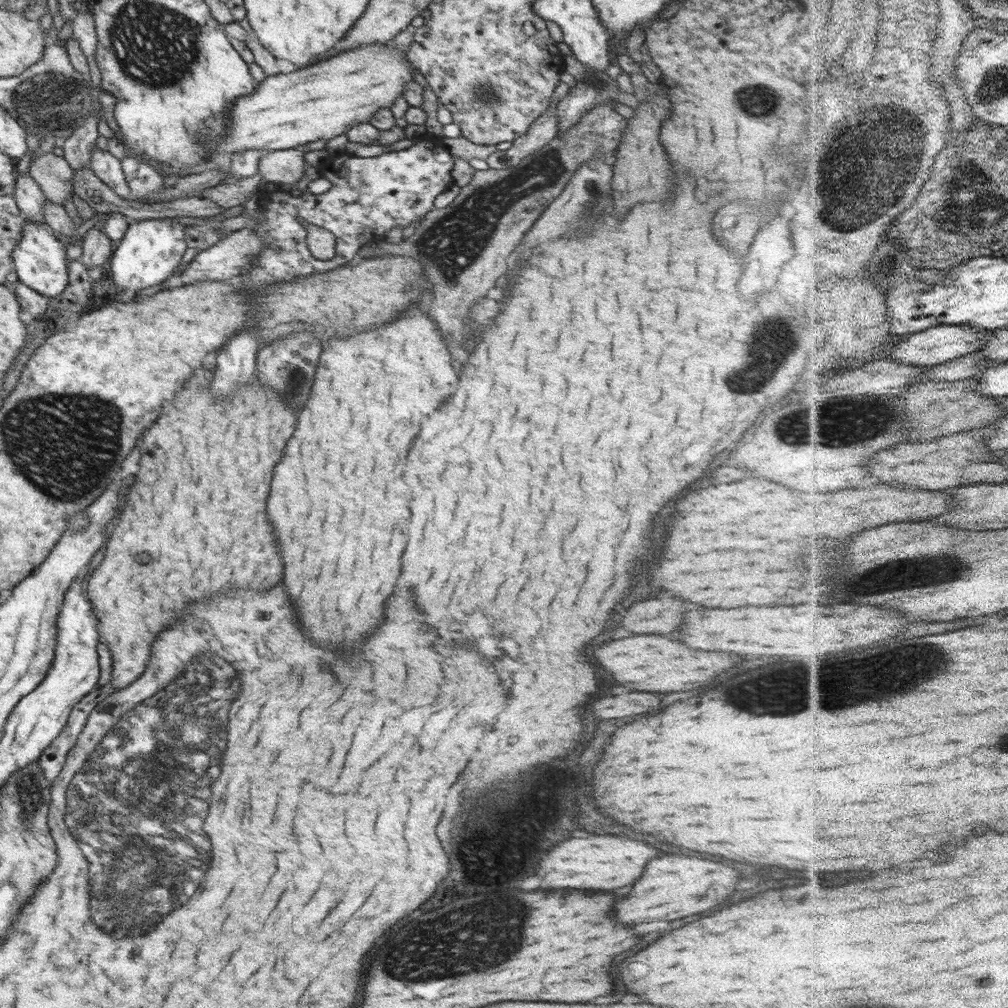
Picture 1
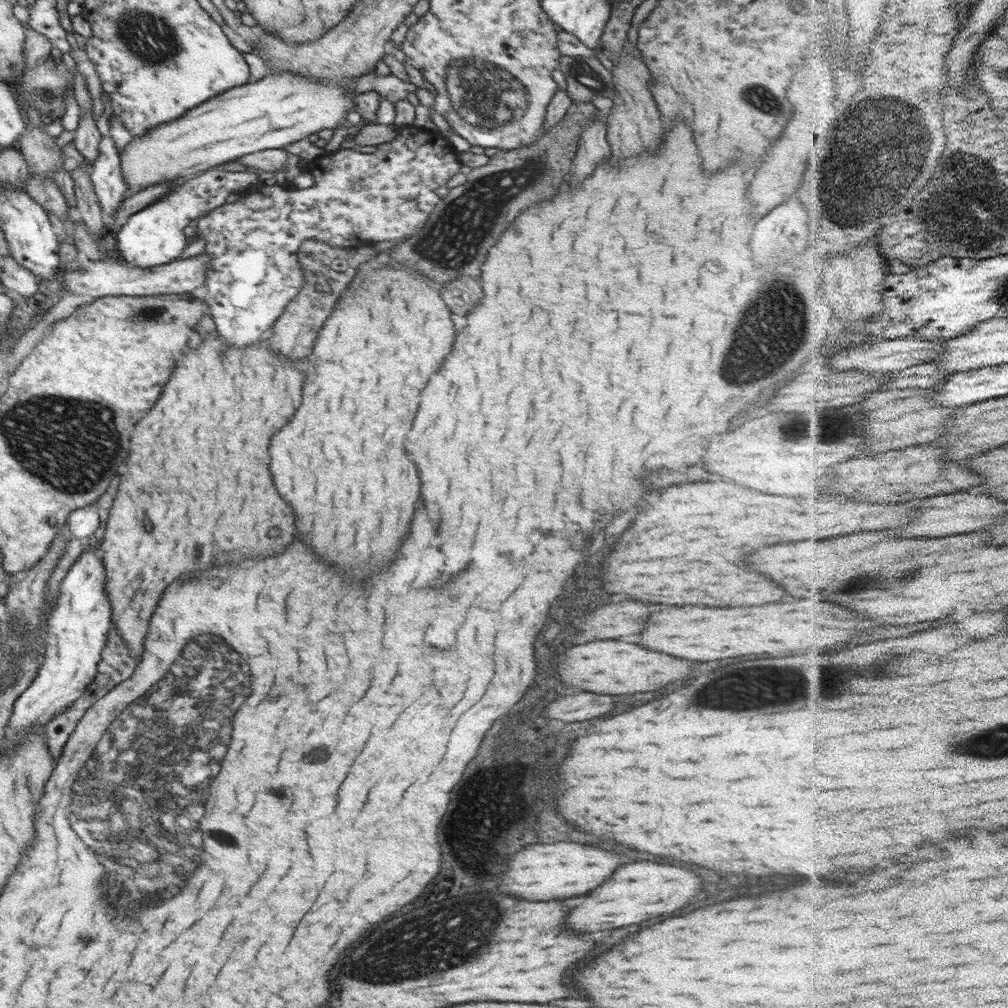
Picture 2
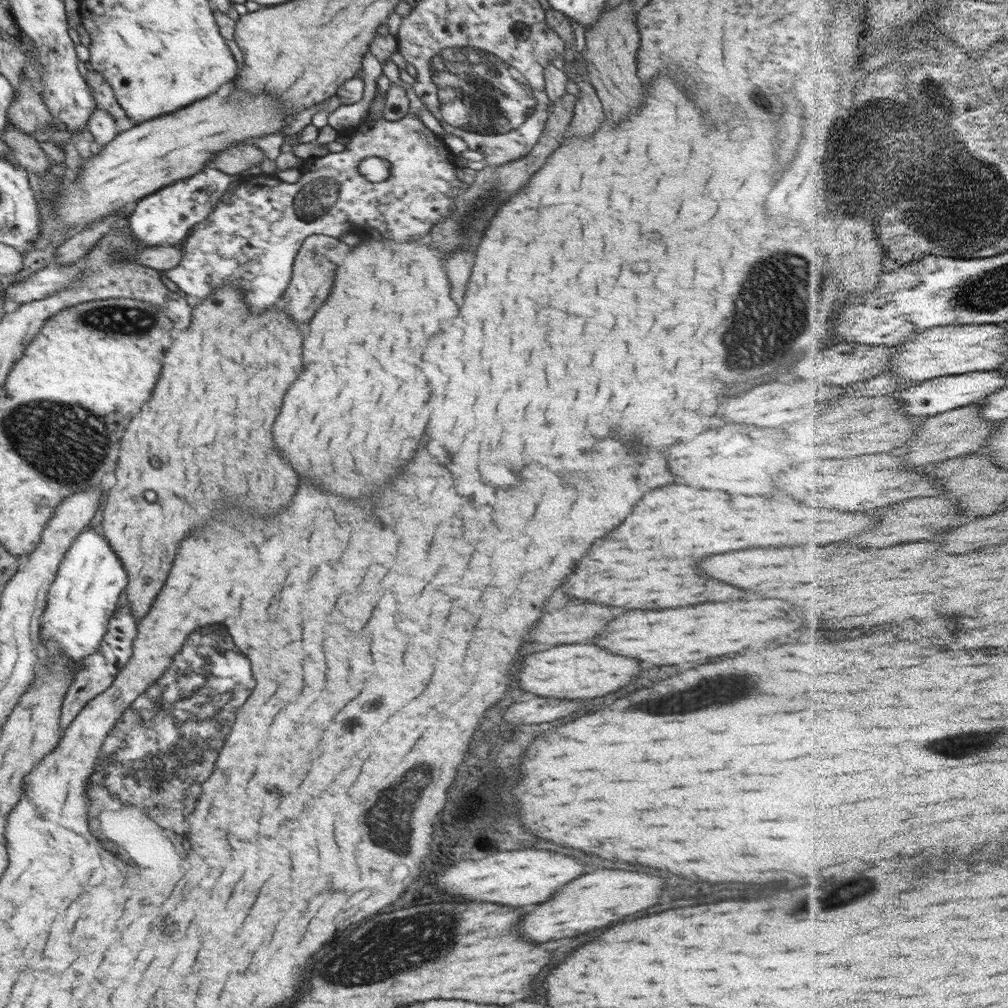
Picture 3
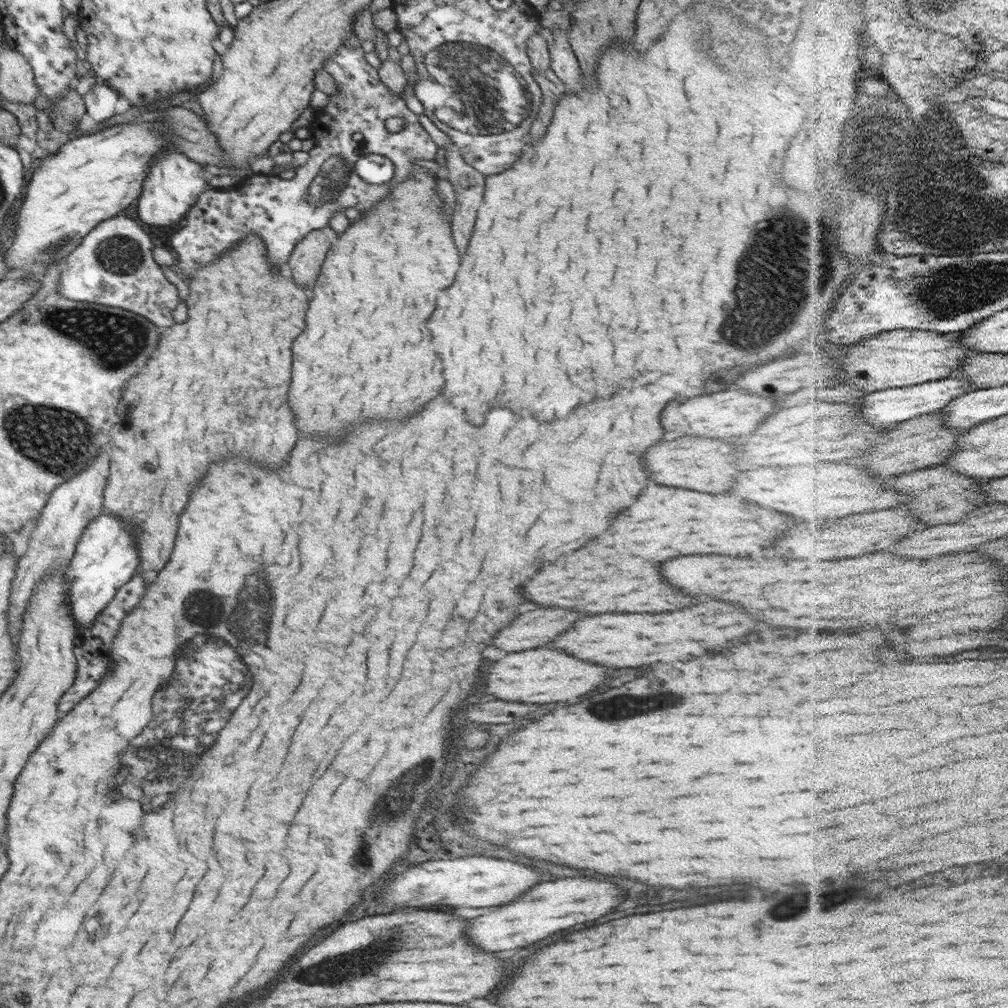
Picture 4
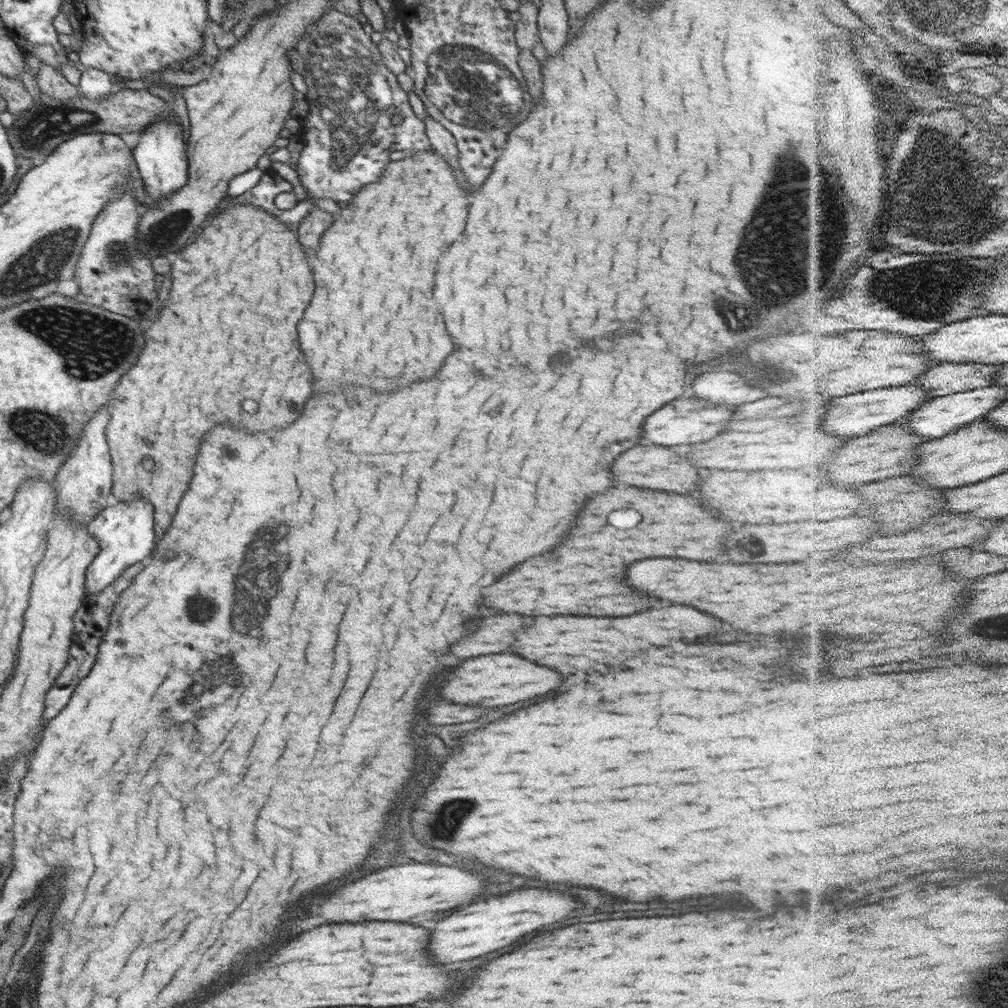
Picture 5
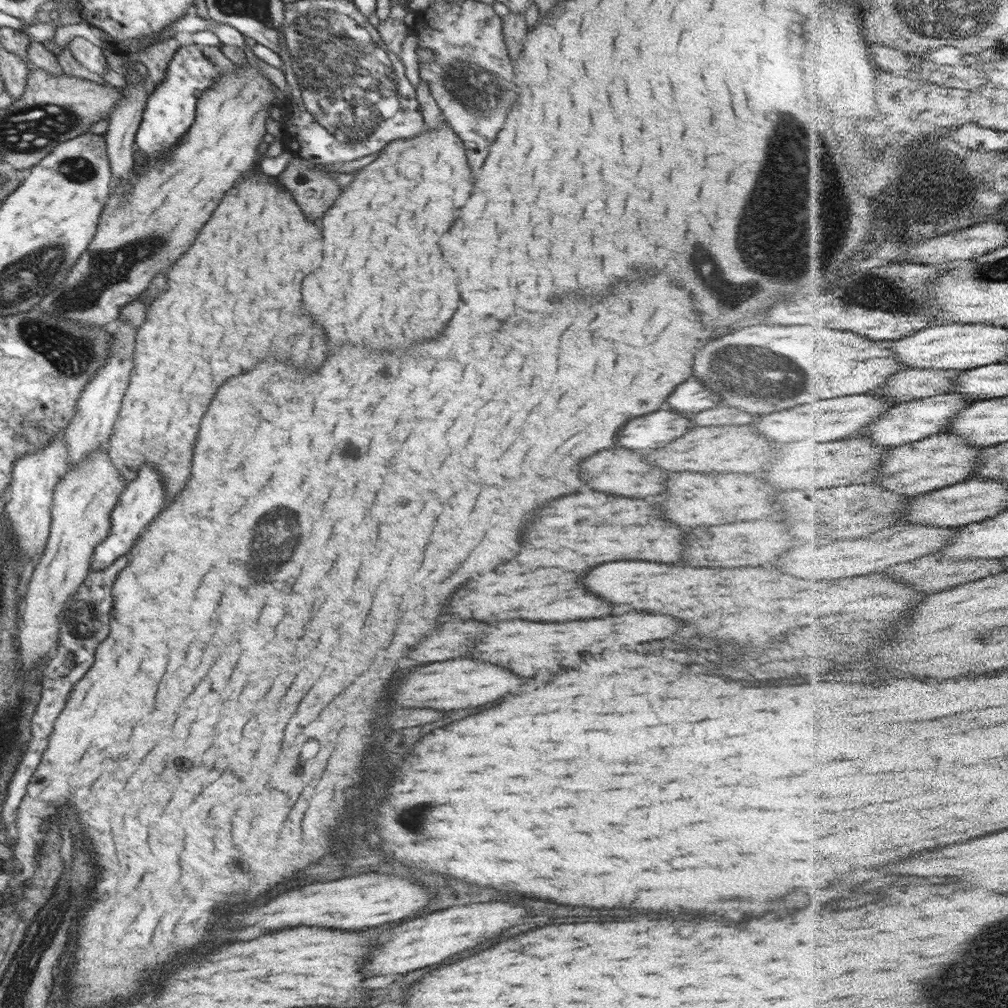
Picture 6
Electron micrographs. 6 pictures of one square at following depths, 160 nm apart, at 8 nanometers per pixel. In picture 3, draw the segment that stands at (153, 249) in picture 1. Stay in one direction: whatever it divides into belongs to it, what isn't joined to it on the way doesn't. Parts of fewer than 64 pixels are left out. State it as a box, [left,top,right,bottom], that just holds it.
[129,166,235,248]

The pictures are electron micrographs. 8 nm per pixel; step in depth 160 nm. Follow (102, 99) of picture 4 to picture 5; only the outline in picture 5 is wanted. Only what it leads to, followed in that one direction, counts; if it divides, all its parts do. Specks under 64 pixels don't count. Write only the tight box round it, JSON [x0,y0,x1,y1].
[77,67,121,101]

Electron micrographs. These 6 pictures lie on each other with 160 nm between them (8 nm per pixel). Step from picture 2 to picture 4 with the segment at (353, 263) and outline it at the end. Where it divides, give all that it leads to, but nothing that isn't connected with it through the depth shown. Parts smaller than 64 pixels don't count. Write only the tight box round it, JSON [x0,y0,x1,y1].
[288,226,336,288]

